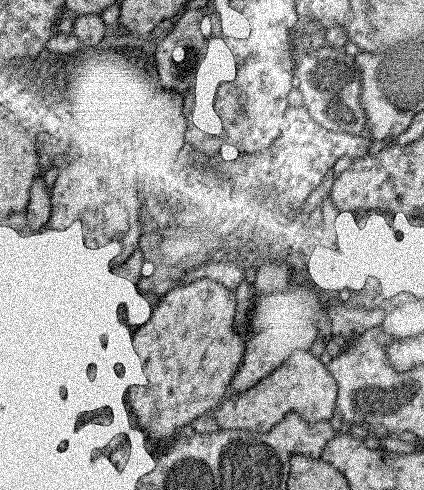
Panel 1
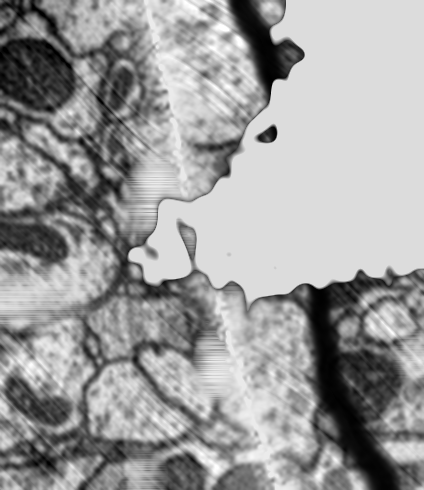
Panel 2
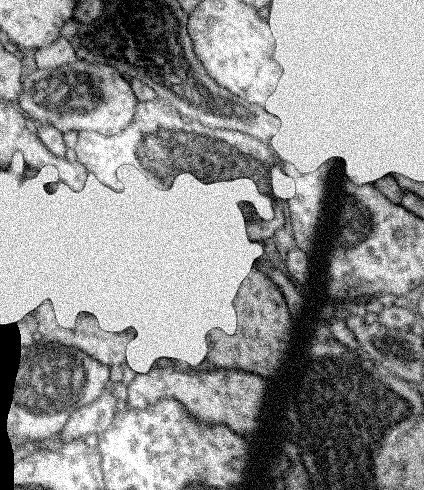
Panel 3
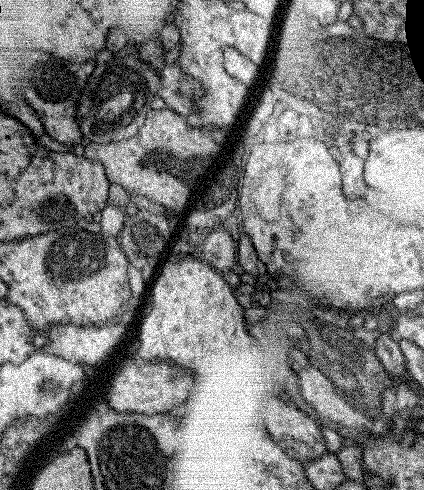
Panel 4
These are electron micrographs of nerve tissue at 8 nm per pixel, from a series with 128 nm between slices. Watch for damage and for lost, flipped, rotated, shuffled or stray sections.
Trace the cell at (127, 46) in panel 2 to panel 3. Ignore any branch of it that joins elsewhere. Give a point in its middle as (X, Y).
(90, 6)

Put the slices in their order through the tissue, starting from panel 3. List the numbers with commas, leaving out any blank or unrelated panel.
3, 4, 1, 2

